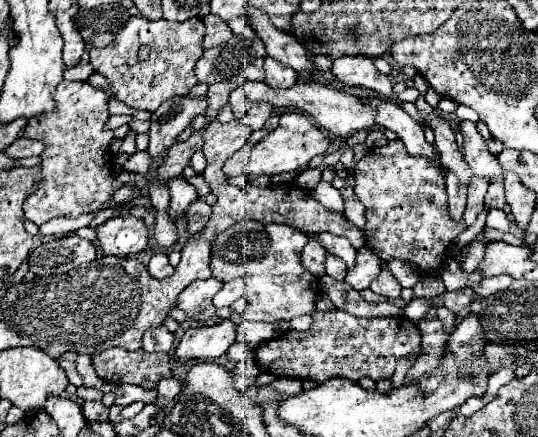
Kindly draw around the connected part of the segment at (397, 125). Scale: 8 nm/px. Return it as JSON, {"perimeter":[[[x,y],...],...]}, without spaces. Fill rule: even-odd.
{"perimeter":[[[375,97],[369,101],[377,109],[377,125],[383,129],[395,131],[411,155],[421,155],[421,157],[429,157],[429,159],[437,155],[435,145],[425,141],[423,129],[399,105],[395,105],[391,101],[375,99]]]}

